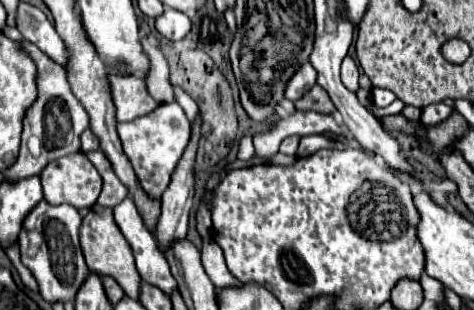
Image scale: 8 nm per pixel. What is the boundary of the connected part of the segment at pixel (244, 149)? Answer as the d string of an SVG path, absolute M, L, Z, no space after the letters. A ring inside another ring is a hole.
M244 137L244 139L240 141L238 159L242 159L242 161L250 161L250 159L254 159L254 145L252 145L252 137Z

